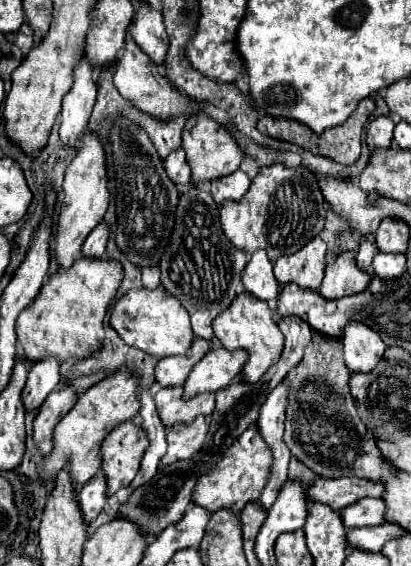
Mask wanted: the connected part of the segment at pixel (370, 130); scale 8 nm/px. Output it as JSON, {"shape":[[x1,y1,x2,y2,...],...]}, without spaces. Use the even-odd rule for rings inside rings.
{"shape":[[379,116,367,126,367,144,369,150,373,152,375,148,387,148,393,138,393,128,395,122,391,116]]}

